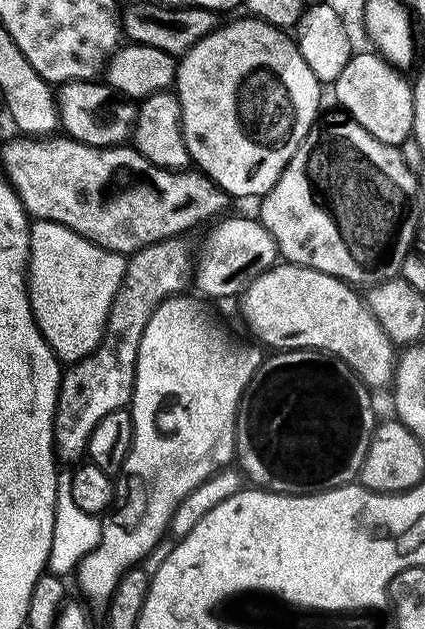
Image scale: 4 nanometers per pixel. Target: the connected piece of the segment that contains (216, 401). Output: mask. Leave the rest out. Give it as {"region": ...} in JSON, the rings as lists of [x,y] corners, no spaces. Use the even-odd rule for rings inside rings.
{"region":[[[175,295],[160,303],[160,307],[152,311],[144,335],[140,335],[134,390],[128,406],[134,424],[132,443],[122,468],[116,474],[110,507],[101,518],[100,543],[91,553],[84,555],[76,570],[78,589],[91,606],[102,607],[109,602],[122,576],[142,563],[161,543],[162,536],[167,536],[170,519],[182,500],[215,471],[227,468],[236,457],[234,420],[238,418],[238,402],[242,400],[242,392],[248,387],[264,353],[261,348],[253,349],[237,341],[210,314],[205,300],[186,296]]]}

